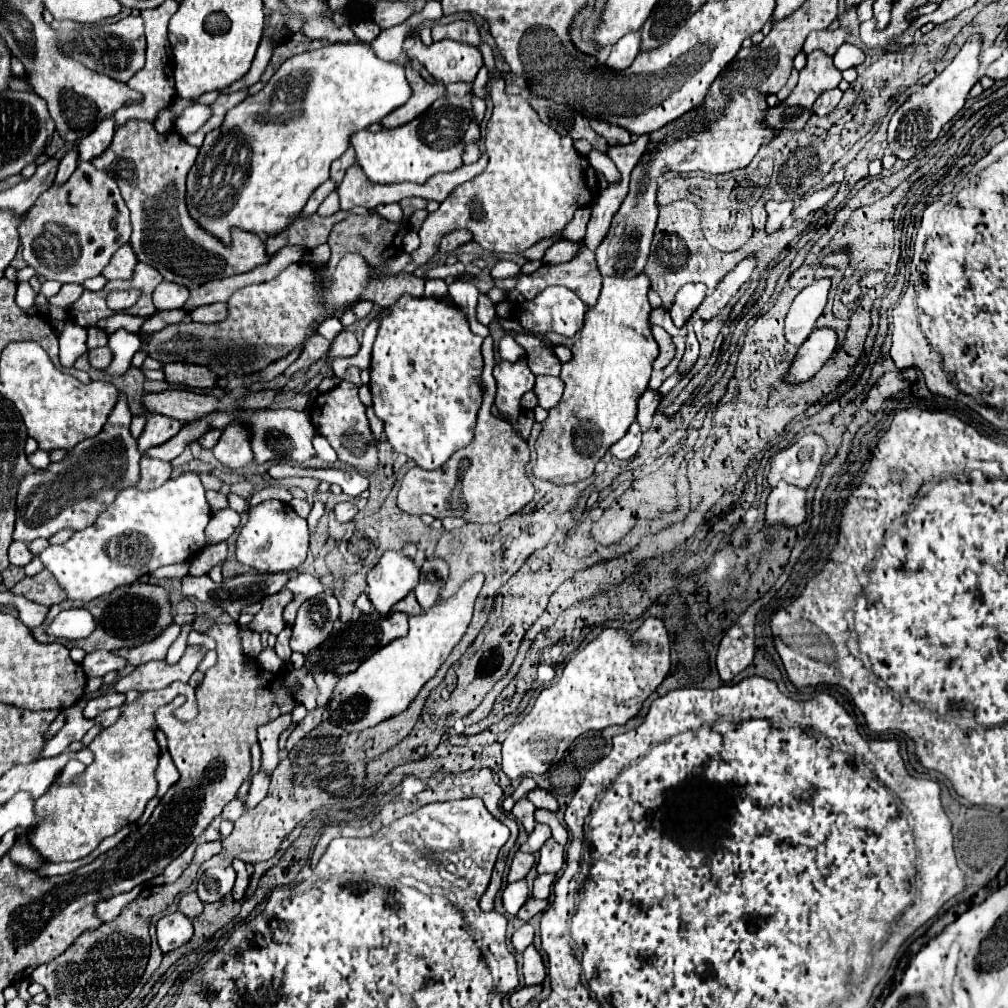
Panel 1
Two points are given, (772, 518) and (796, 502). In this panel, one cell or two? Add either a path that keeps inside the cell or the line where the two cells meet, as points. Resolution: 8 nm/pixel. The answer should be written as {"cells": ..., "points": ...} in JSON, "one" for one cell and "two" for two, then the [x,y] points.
{"cells":"one","points":[[784,512]]}

